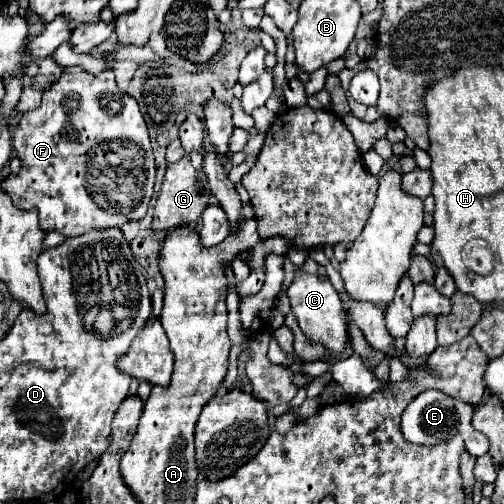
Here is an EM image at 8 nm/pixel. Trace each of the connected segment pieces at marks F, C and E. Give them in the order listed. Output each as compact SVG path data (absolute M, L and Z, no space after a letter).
M81 66L65 68L61 78L45 92L41 106L21 116L19 126L13 130L13 146L21 160L21 170L5 178L1 188L9 192L17 208L35 208L45 232L61 232L69 238L93 228L121 228L145 216L155 184L151 140L135 98L117 88L113 70L93 76Z
M299 274L287 288L287 296L291 300L291 310L297 316L297 322L303 330L303 334L311 342L323 344L331 352L343 352L349 338L347 338L347 320L343 312L343 304L339 300L337 290L329 282L327 276L319 274Z
M427 390L407 406L407 410L403 412L401 428L403 428L405 440L409 440L411 444L439 444L439 442L447 440L449 436L453 436L455 432L459 432L463 436L465 448L469 450L471 456L485 456L489 452L489 442L481 432L477 432L471 426L471 416L473 416L471 404L449 398L437 390Z

